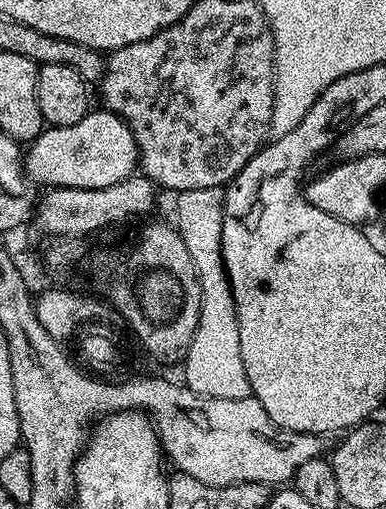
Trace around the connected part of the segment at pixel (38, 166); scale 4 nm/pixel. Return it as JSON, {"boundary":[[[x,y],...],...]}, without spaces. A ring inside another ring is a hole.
{"boundary":[[[88,110],[85,118],[81,118],[81,122],[73,122],[73,126],[44,127],[43,133],[36,140],[30,141],[28,148],[31,149],[28,152],[26,149],[23,166],[27,179],[31,181],[32,185],[47,184],[45,186],[48,189],[104,188],[121,182],[126,176],[130,176],[136,171],[141,155],[130,126],[117,113],[108,110],[100,111]]]}

